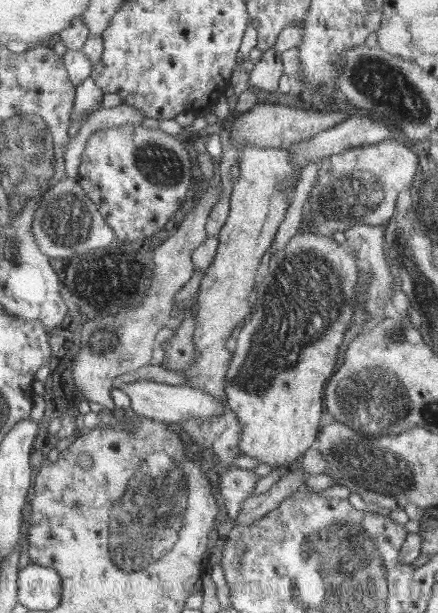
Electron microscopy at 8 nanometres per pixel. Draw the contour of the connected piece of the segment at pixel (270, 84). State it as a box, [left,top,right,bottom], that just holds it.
[249,48,284,93]

